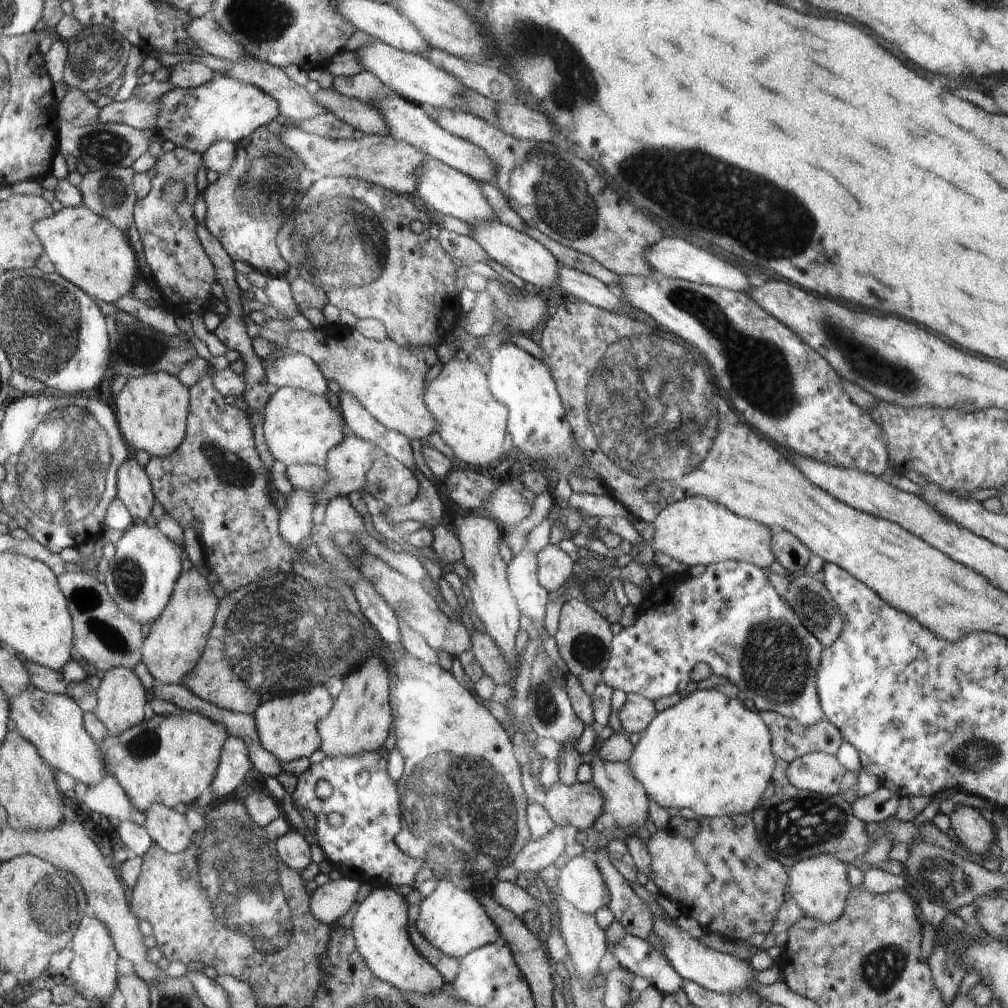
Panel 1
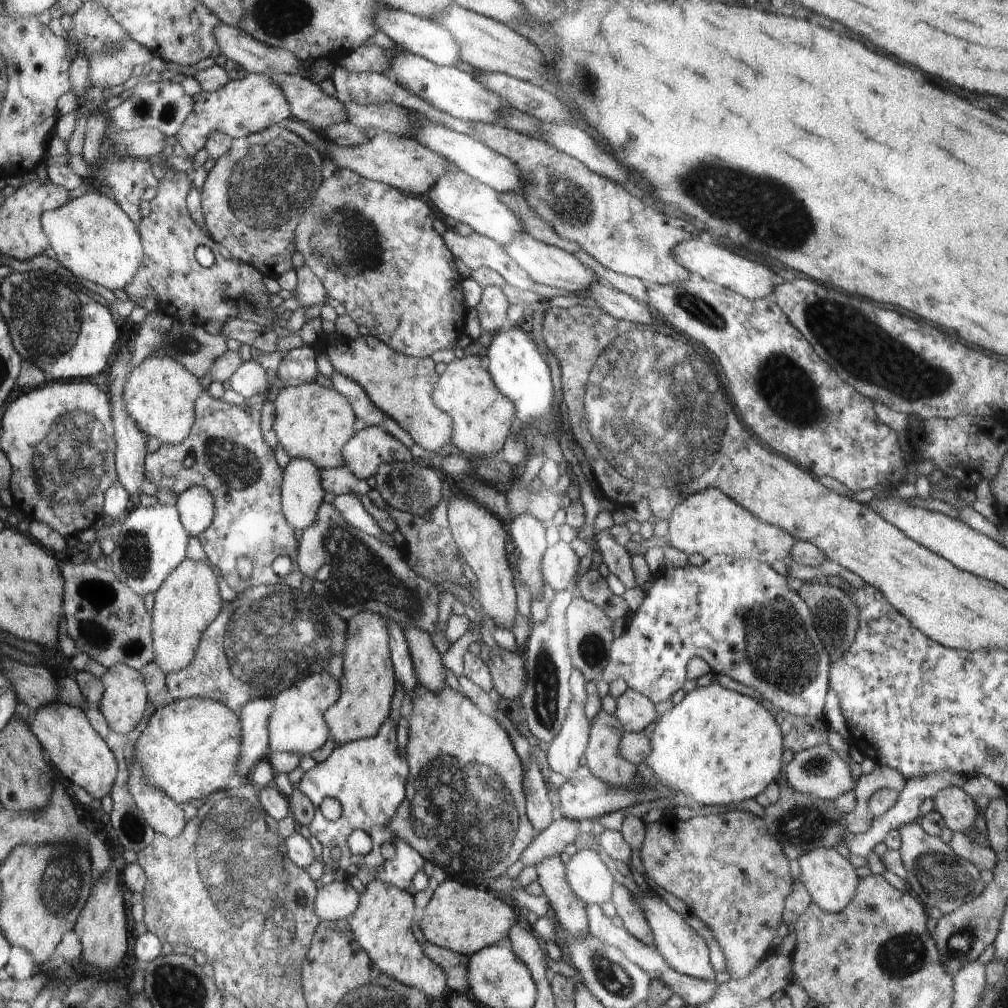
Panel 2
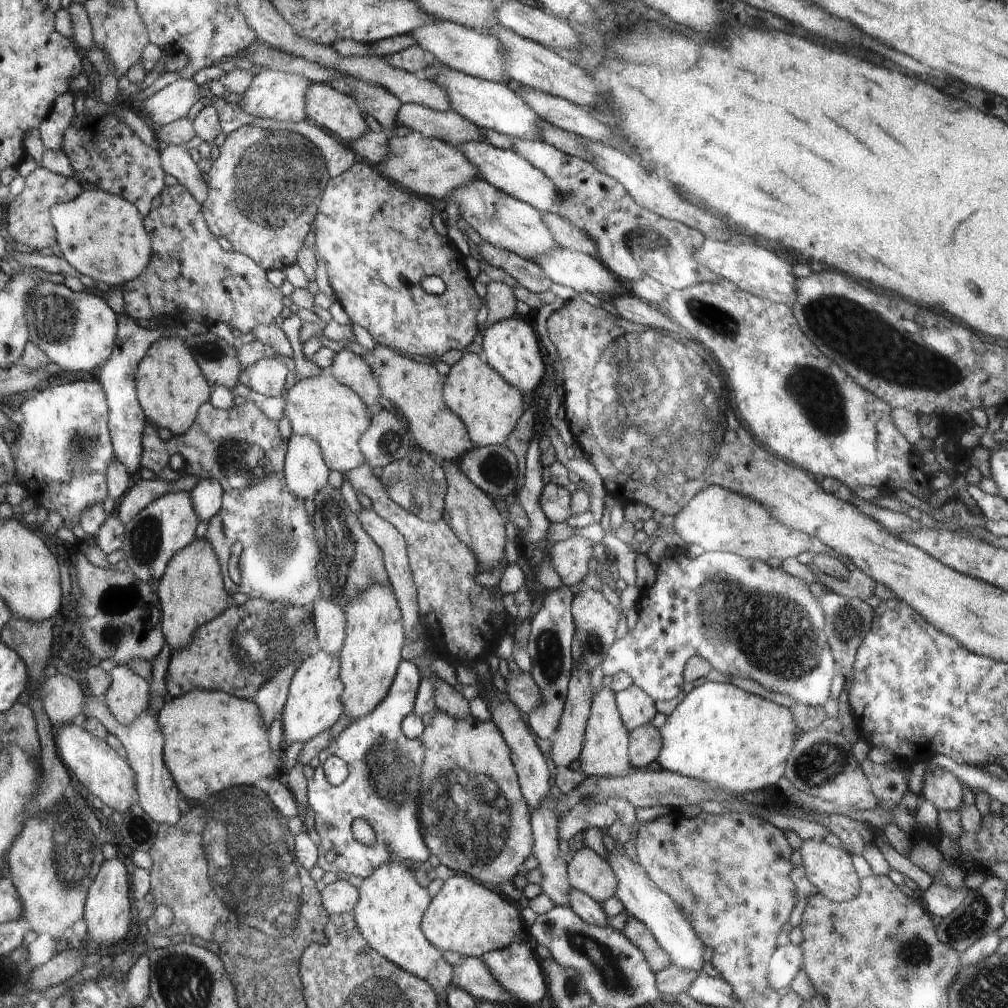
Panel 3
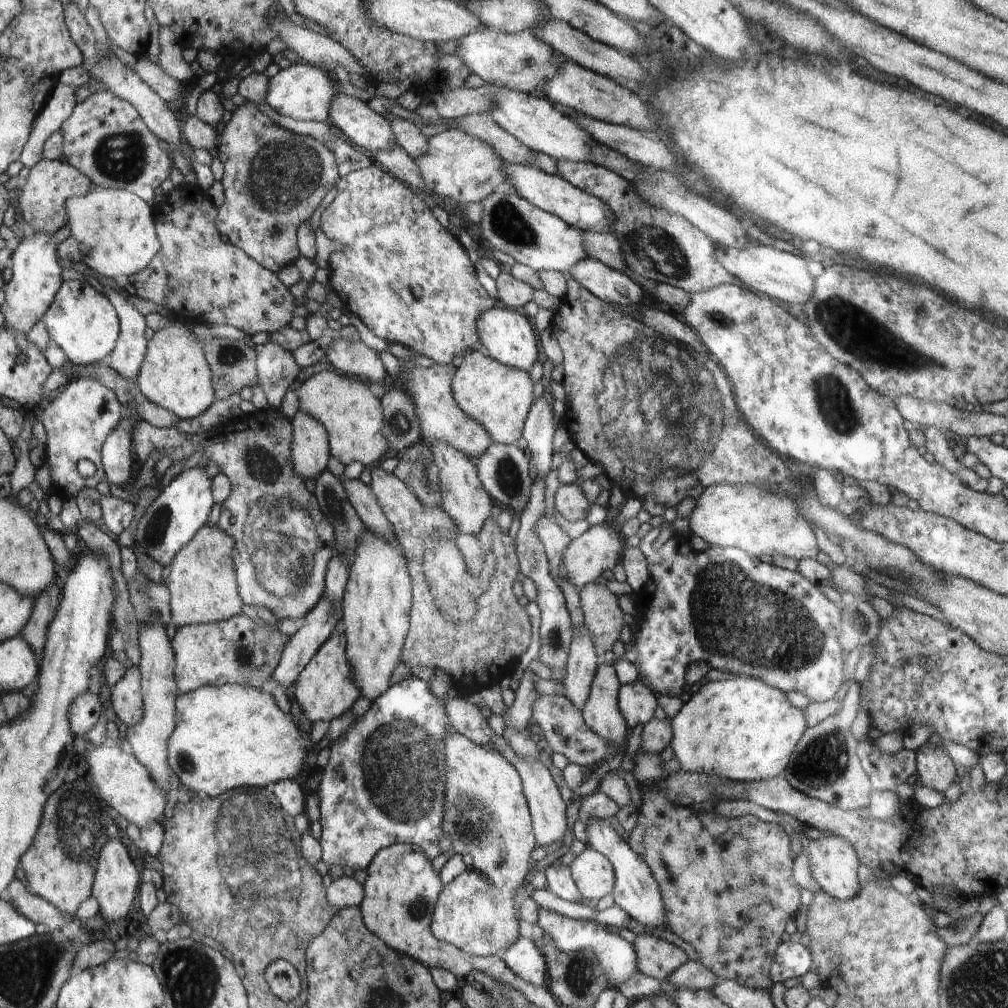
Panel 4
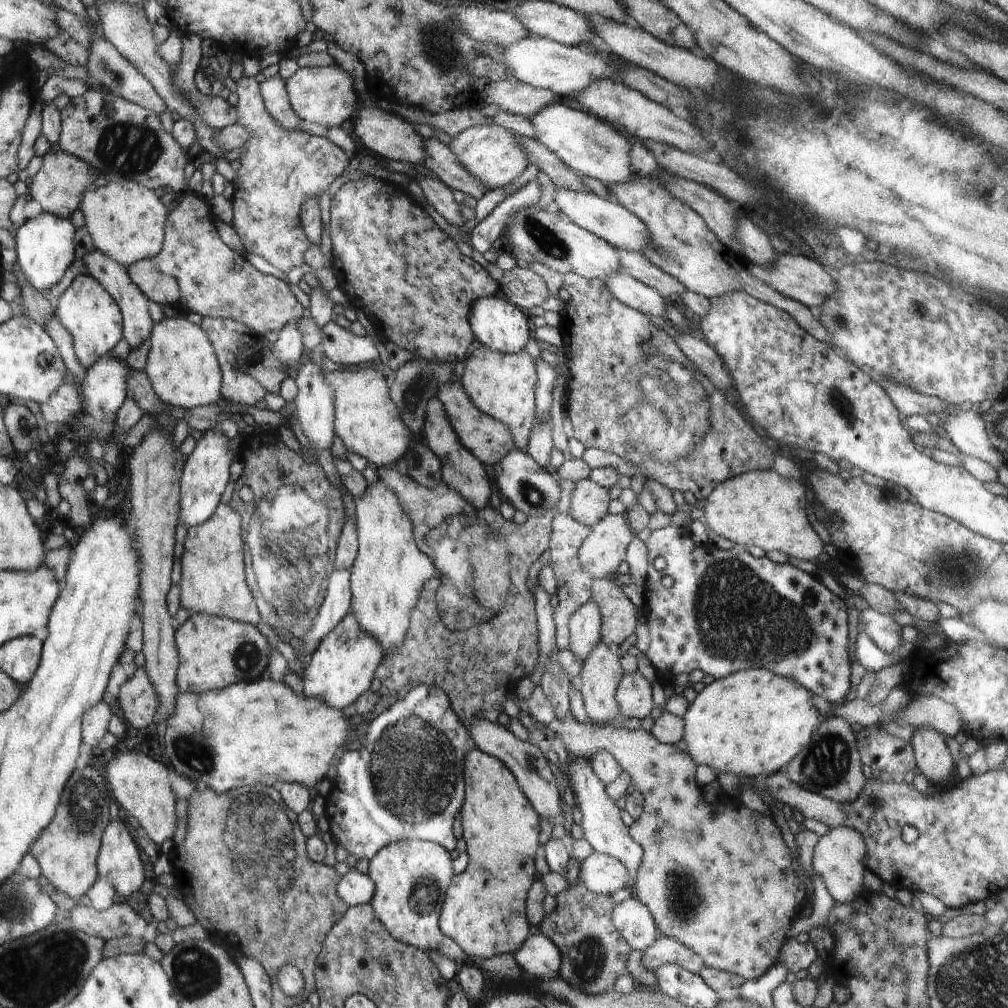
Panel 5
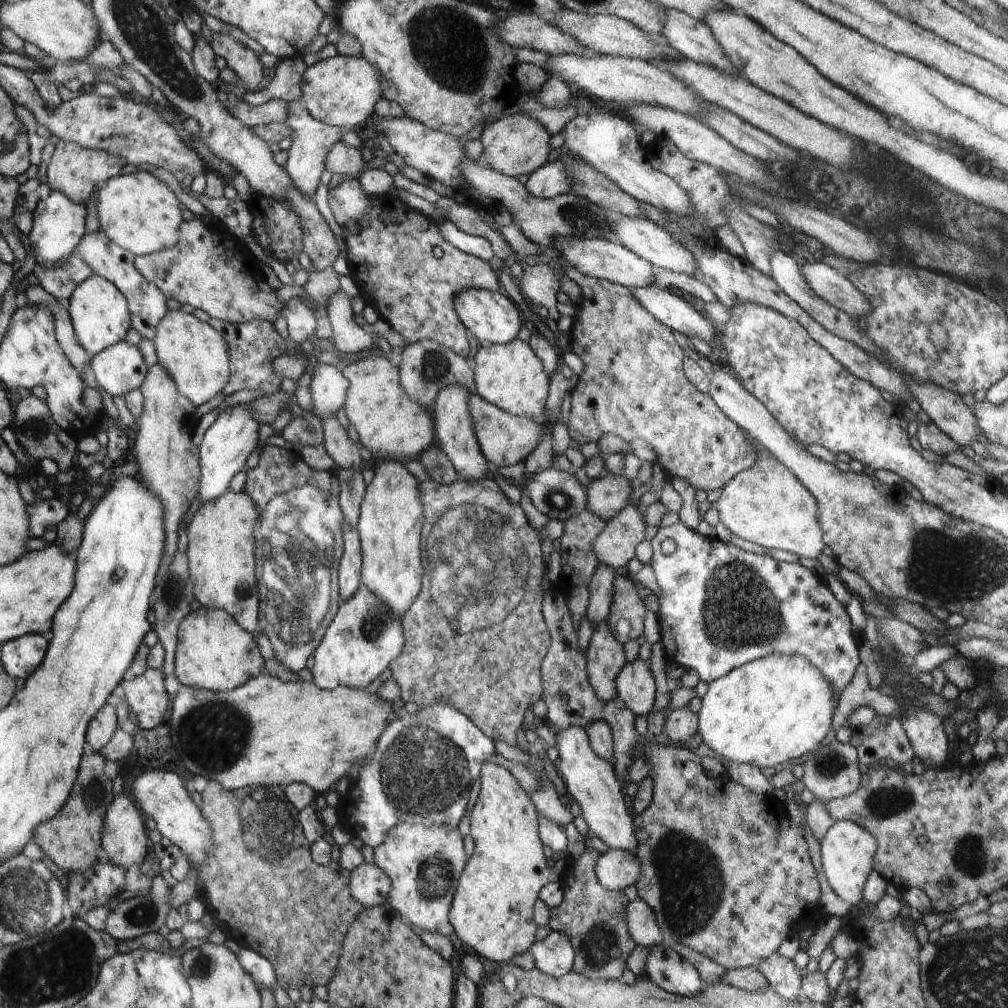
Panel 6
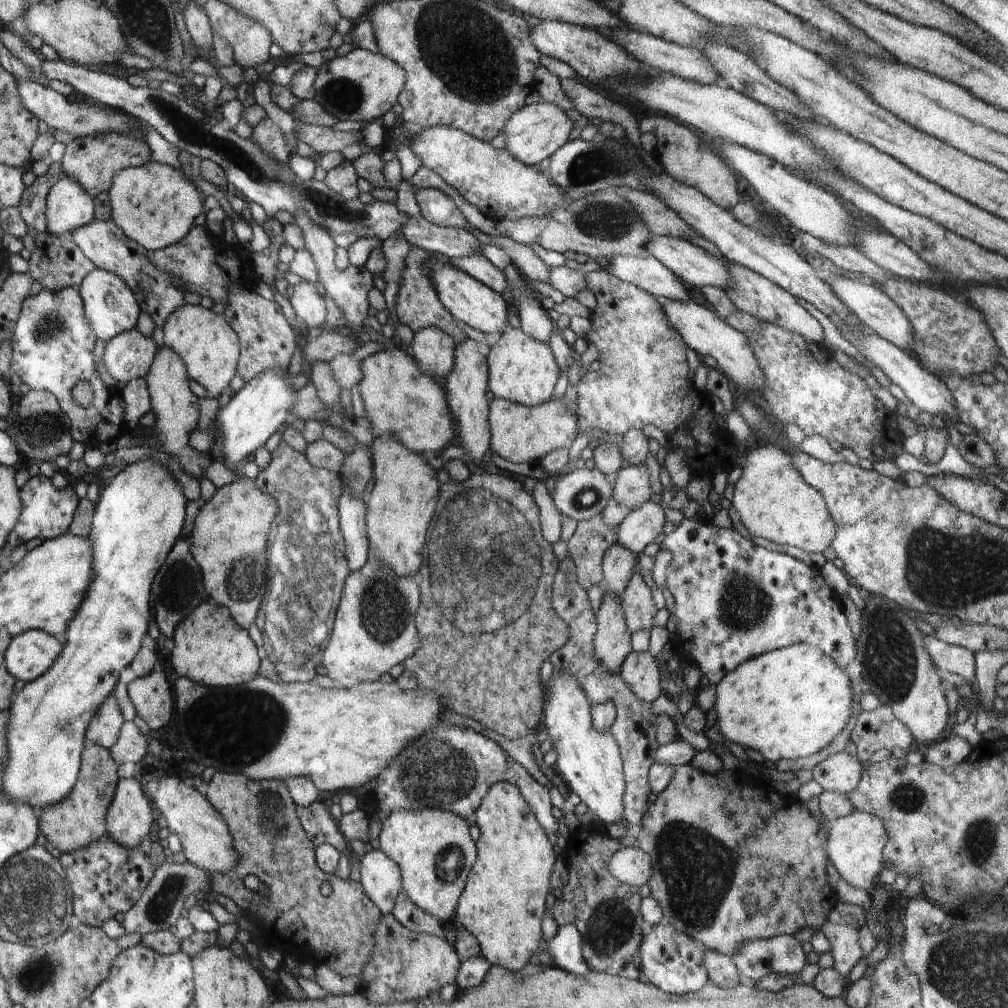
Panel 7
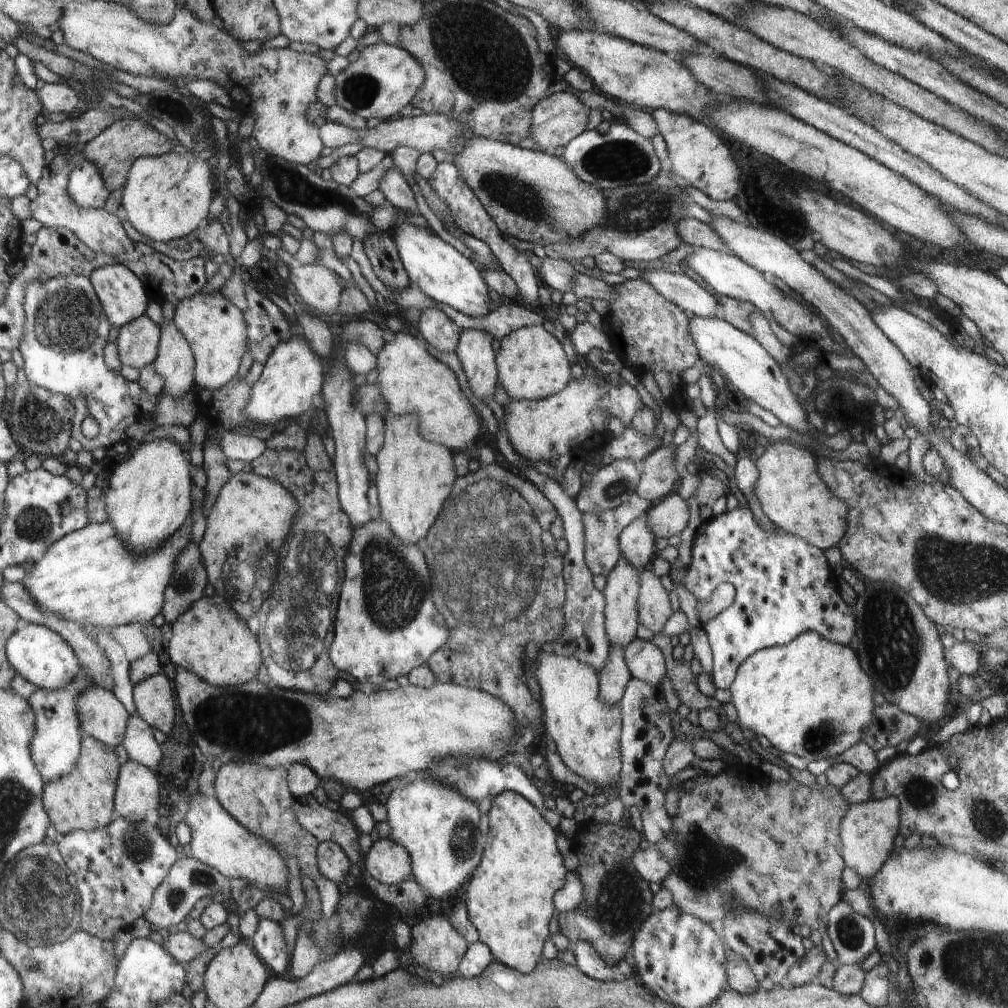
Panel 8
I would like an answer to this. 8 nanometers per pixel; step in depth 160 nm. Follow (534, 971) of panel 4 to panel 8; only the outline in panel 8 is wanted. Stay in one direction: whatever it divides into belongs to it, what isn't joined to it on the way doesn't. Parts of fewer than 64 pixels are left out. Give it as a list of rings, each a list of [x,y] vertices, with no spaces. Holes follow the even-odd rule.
[[[587,941],[570,942],[569,949],[574,952],[576,966],[584,973],[599,981],[619,980],[620,974],[615,968],[606,964],[597,950]]]

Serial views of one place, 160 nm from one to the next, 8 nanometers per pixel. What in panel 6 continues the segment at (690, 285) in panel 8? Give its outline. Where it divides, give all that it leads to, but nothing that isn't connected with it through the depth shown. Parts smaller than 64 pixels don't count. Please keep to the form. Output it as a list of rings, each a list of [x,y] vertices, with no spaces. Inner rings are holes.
[[[557,237],[552,247],[558,248],[562,256],[568,260],[570,266],[578,269],[582,274],[606,279],[610,282],[627,286],[631,290],[654,285],[654,266],[652,266],[651,262],[640,258],[636,253],[628,250],[615,240]]]

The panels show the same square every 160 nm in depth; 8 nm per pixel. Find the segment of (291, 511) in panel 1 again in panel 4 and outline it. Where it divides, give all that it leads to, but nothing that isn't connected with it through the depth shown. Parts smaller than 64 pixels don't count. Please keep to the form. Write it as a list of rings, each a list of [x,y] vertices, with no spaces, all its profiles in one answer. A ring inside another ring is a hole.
[[[299,410],[291,421],[293,426],[292,468],[298,478],[313,482],[328,467],[330,460],[328,434],[320,422]]]

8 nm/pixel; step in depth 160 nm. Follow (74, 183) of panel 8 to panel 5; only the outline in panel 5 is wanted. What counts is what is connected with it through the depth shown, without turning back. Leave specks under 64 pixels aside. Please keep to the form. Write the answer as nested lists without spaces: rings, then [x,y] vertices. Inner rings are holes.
[[[41,211],[36,217],[28,219],[20,228],[16,229],[15,250],[18,269],[41,294],[62,280],[68,266],[76,258],[76,254],[74,254],[76,252],[74,230],[76,228],[74,228],[70,217],[62,218],[46,211]]]

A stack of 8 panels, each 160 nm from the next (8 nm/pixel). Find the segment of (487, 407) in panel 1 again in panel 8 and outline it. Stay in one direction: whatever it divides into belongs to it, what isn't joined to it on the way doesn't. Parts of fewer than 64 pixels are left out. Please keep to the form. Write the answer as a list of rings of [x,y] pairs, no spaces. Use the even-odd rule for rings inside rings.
[[[543,325],[522,327],[510,331],[500,340],[497,361],[501,374],[499,383],[513,399],[537,401],[560,393],[570,382],[570,362],[560,341]]]

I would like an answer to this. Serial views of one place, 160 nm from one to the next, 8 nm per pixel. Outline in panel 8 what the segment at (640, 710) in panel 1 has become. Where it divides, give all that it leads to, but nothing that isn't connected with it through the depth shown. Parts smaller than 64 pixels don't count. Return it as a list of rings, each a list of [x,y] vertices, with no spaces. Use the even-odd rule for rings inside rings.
[[[636,637],[625,646],[623,653],[632,678],[658,686],[667,675],[664,655],[652,641]]]

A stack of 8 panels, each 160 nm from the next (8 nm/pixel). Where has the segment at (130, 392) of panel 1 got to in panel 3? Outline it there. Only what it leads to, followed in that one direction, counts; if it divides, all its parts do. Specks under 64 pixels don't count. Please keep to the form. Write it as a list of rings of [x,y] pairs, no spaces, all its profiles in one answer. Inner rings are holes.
[[[182,338],[156,339],[140,361],[135,374],[137,399],[148,422],[171,430],[174,435],[184,434],[192,428],[202,405],[210,402],[212,386],[205,378],[194,354]]]

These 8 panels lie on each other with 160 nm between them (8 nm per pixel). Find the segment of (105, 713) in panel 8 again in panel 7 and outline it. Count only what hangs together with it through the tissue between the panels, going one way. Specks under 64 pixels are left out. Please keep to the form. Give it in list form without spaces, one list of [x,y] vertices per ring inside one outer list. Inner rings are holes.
[[[115,697],[105,698],[104,704],[97,710],[96,716],[89,722],[86,738],[94,744],[109,749],[116,744],[123,725],[123,716]]]

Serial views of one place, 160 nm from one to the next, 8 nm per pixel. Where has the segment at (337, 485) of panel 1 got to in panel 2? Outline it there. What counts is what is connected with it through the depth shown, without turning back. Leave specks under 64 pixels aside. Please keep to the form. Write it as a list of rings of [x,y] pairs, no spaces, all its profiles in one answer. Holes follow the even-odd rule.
[[[372,425],[371,427],[363,426],[356,437],[352,438],[350,442],[343,447],[343,459],[345,462],[342,464],[348,467],[358,478],[368,479],[378,472],[380,465],[384,463],[395,463],[400,461],[406,464],[420,463],[410,453],[410,448],[394,438],[388,431],[384,430],[381,426]]]

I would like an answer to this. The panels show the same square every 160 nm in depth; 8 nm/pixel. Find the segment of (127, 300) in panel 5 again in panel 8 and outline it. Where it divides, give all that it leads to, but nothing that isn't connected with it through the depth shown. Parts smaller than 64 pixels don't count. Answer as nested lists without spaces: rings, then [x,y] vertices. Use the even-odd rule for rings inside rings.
[[[60,152],[56,154],[53,160],[46,166],[45,173],[41,178],[41,182],[37,185],[38,198],[31,201],[31,217],[36,218],[44,226],[50,226],[52,222],[56,222],[59,226],[64,226],[71,230],[89,249],[97,253],[112,253],[118,260],[118,264],[127,266],[146,286],[147,294],[150,296],[150,302],[156,301],[160,304],[164,302],[172,302],[177,305],[181,300],[191,297],[196,292],[202,291],[202,287],[206,284],[207,280],[204,275],[204,263],[206,260],[196,257],[187,261],[177,261],[168,258],[165,254],[159,253],[154,250],[150,245],[140,241],[134,242],[124,230],[122,221],[117,214],[111,214],[106,209],[97,209],[92,207],[83,207],[78,203],[74,203],[69,195],[67,186],[69,183],[70,162],[68,159],[72,157],[69,152]]]

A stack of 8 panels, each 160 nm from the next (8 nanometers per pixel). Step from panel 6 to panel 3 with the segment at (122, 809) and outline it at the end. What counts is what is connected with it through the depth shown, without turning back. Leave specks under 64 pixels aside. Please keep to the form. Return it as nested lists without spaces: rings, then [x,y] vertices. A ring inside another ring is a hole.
[[[118,857],[103,859],[93,884],[89,886],[88,900],[85,901],[83,920],[87,926],[90,940],[101,944],[112,944],[126,936],[130,928],[130,896],[128,896],[128,874],[126,866]]]

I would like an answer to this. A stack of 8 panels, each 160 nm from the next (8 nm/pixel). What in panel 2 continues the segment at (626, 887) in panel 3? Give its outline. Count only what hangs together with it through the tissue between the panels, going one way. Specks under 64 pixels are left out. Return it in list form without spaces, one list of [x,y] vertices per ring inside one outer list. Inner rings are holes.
[[[637,879],[636,884],[639,891],[630,892],[630,894],[649,922],[655,940],[654,946],[662,955],[663,960],[683,975],[715,982],[716,972],[714,972],[714,968],[710,964],[710,950],[708,950],[706,942],[684,922],[684,918],[680,916],[680,913],[676,914],[674,910],[670,910],[670,906],[662,900],[662,897],[645,886],[642,880]]]

